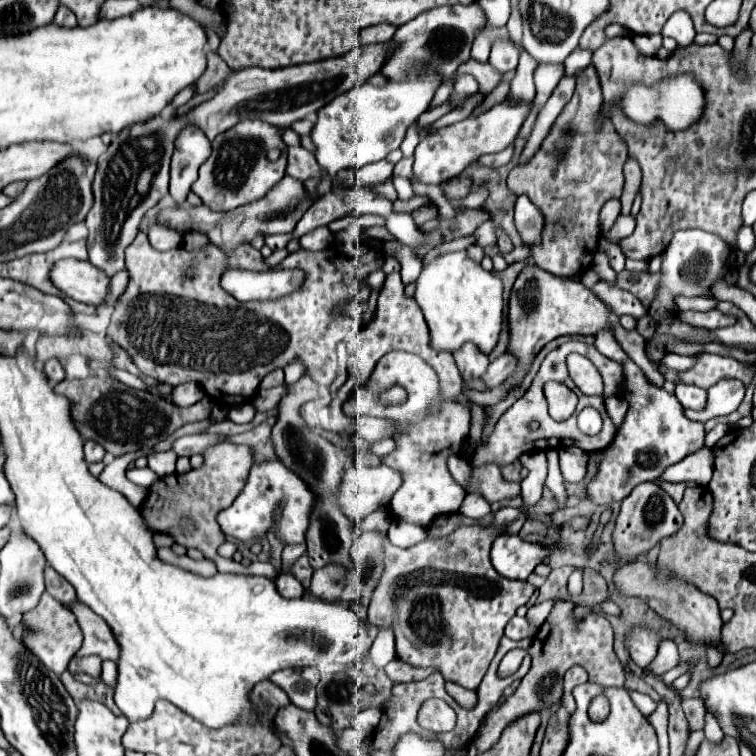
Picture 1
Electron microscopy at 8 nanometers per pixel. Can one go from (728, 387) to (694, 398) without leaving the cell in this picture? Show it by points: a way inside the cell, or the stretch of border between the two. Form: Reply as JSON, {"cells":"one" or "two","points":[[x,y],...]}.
{"cells":"two","points":[[684,409],[703,409],[705,401],[706,399],[708,399],[708,396],[706,395],[706,389]]}

